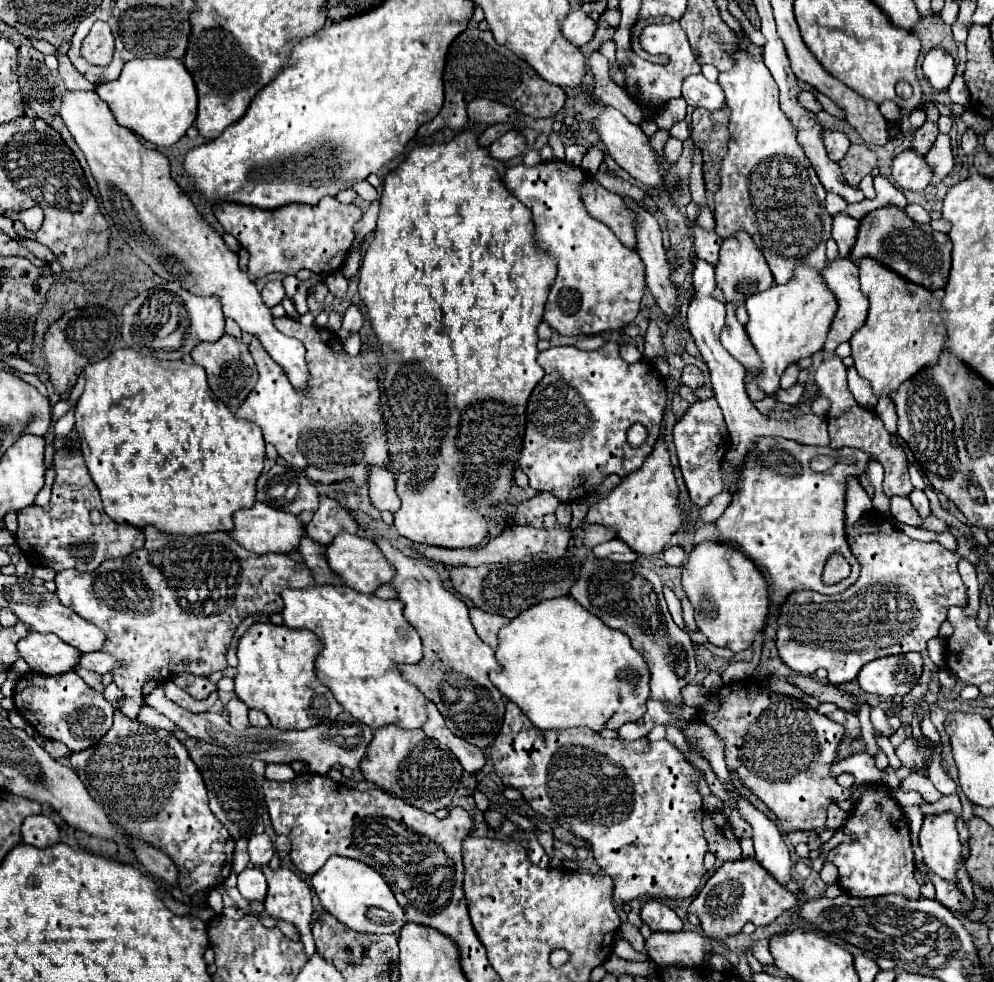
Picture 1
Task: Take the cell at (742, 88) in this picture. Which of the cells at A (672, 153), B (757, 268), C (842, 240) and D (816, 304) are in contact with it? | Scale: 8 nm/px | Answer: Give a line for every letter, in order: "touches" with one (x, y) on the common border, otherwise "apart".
A: apart
B: touches (758, 249)
C: touches (831, 227)
D: touches (793, 272)

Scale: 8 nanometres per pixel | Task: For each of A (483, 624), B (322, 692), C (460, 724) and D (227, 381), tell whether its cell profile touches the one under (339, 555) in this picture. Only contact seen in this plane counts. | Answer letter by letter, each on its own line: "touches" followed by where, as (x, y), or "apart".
A: apart
B: apart
C: touches (386, 559)
D: apart

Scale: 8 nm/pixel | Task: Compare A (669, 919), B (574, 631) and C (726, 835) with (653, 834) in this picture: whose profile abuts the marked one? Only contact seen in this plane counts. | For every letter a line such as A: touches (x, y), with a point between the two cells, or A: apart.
A: touches (657, 898)
B: touches (545, 729)
C: touches (703, 832)

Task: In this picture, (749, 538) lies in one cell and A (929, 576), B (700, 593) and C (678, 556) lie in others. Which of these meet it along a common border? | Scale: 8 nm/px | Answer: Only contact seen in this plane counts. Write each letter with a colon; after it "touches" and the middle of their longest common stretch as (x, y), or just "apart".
A: touches (843, 589)
B: touches (747, 556)
C: apart

